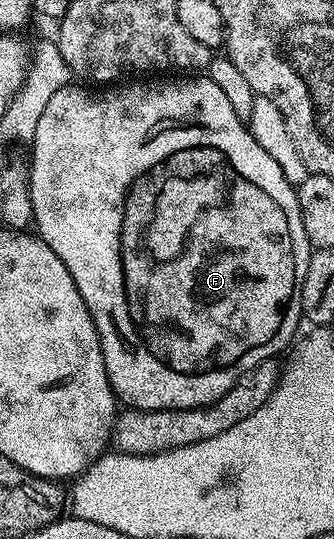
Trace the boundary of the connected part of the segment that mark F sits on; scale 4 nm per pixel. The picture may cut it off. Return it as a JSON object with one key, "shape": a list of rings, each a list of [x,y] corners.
{"shape":[[[159,77],[156,79],[159,79],[156,83],[124,82],[122,85],[107,85],[102,89],[92,89],[87,85],[79,85],[83,87],[68,85],[57,89],[57,93],[53,93],[53,97],[49,97],[49,105],[45,105],[45,113],[41,113],[41,121],[37,121],[35,141],[29,147],[29,151],[31,151],[31,159],[29,158],[31,217],[34,230],[39,238],[49,244],[53,253],[57,253],[57,257],[61,257],[65,269],[69,269],[69,277],[73,277],[73,281],[93,317],[101,341],[101,353],[105,357],[105,369],[111,387],[115,390],[116,400],[120,404],[127,403],[123,405],[137,411],[184,411],[194,407],[208,407],[210,403],[216,403],[218,399],[225,397],[225,393],[229,393],[229,389],[233,389],[233,385],[238,383],[245,373],[249,373],[249,369],[261,365],[261,361],[276,358],[280,354],[278,351],[285,350],[284,352],[286,352],[288,350],[289,344],[296,338],[295,330],[298,329],[299,323],[301,324],[303,319],[301,285],[305,281],[305,269],[309,269],[309,257],[313,248],[307,239],[305,225],[301,221],[298,190],[287,180],[285,173],[281,173],[281,165],[277,165],[277,161],[273,161],[273,157],[269,157],[269,153],[265,153],[265,149],[261,149],[261,145],[257,145],[257,141],[251,136],[250,126],[244,120],[239,119],[237,113],[233,113],[233,108],[229,106],[229,100],[225,97],[225,93],[221,93],[221,89],[217,89],[217,85],[213,85],[213,81],[206,77]]]}

